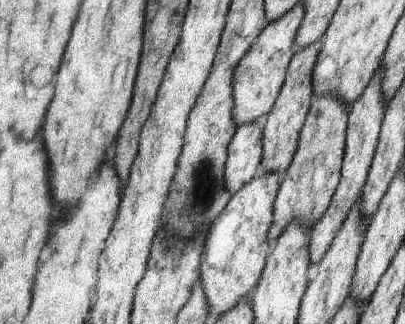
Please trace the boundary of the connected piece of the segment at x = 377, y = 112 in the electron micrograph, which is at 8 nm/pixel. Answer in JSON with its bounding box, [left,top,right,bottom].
[307,69,387,270]

